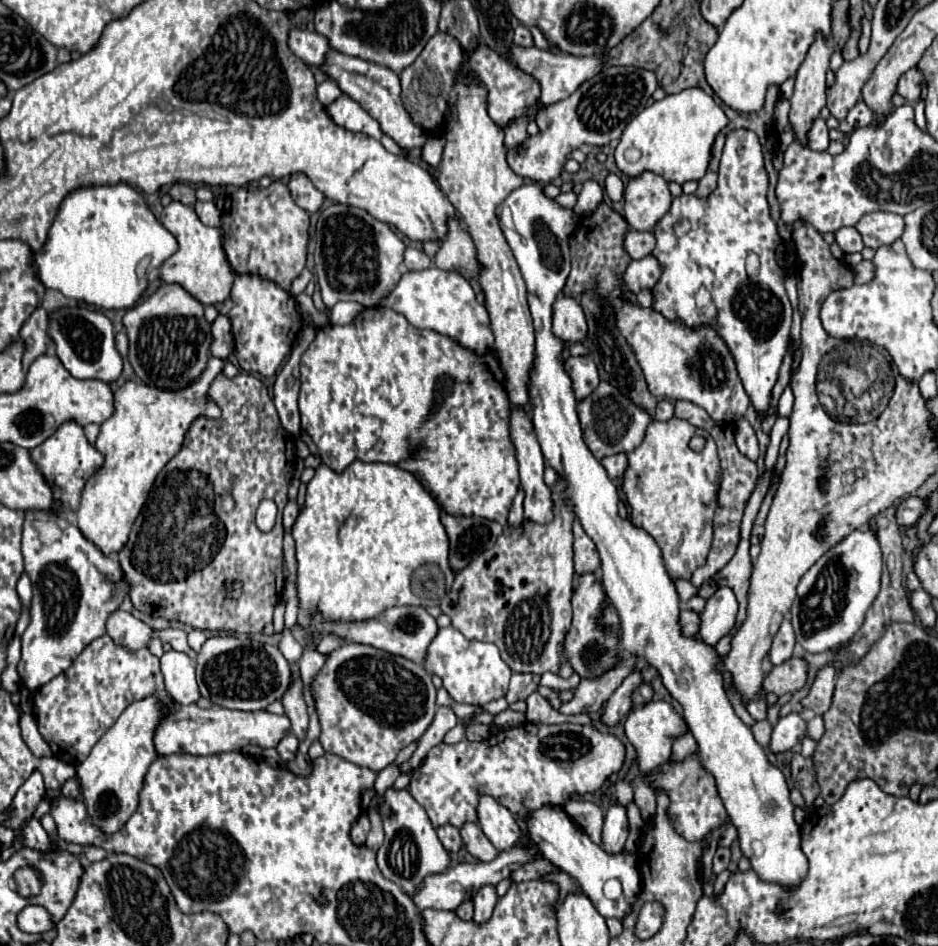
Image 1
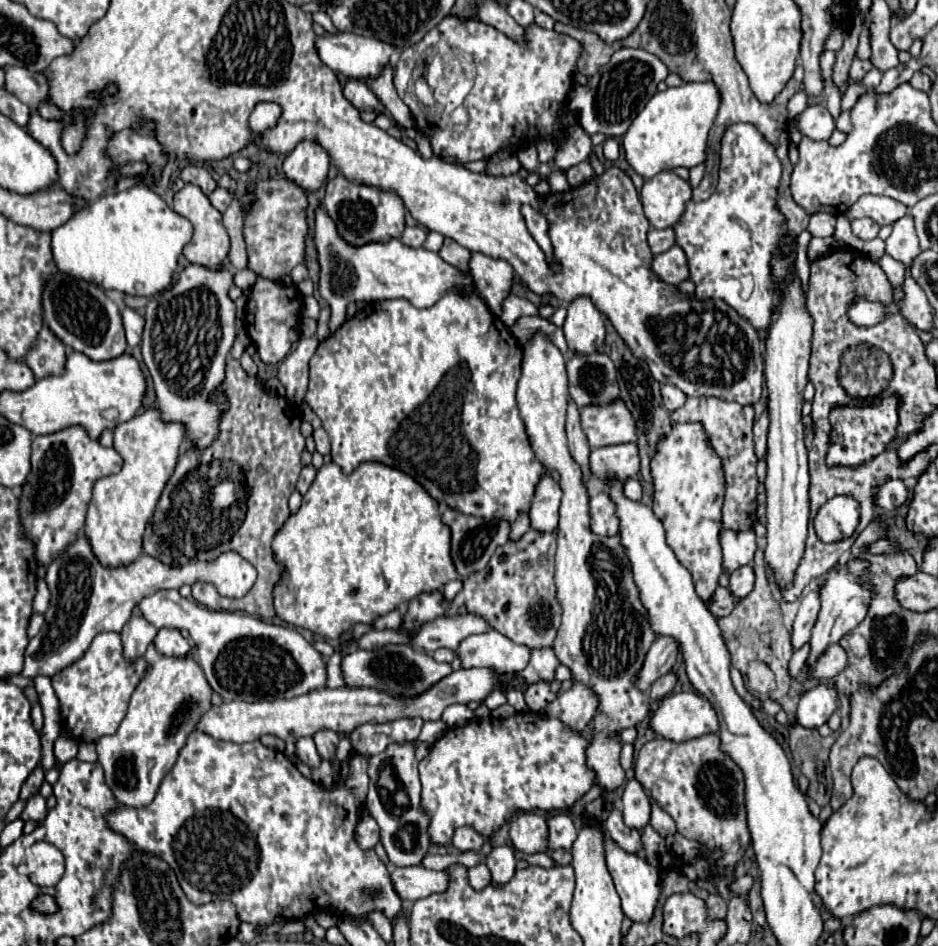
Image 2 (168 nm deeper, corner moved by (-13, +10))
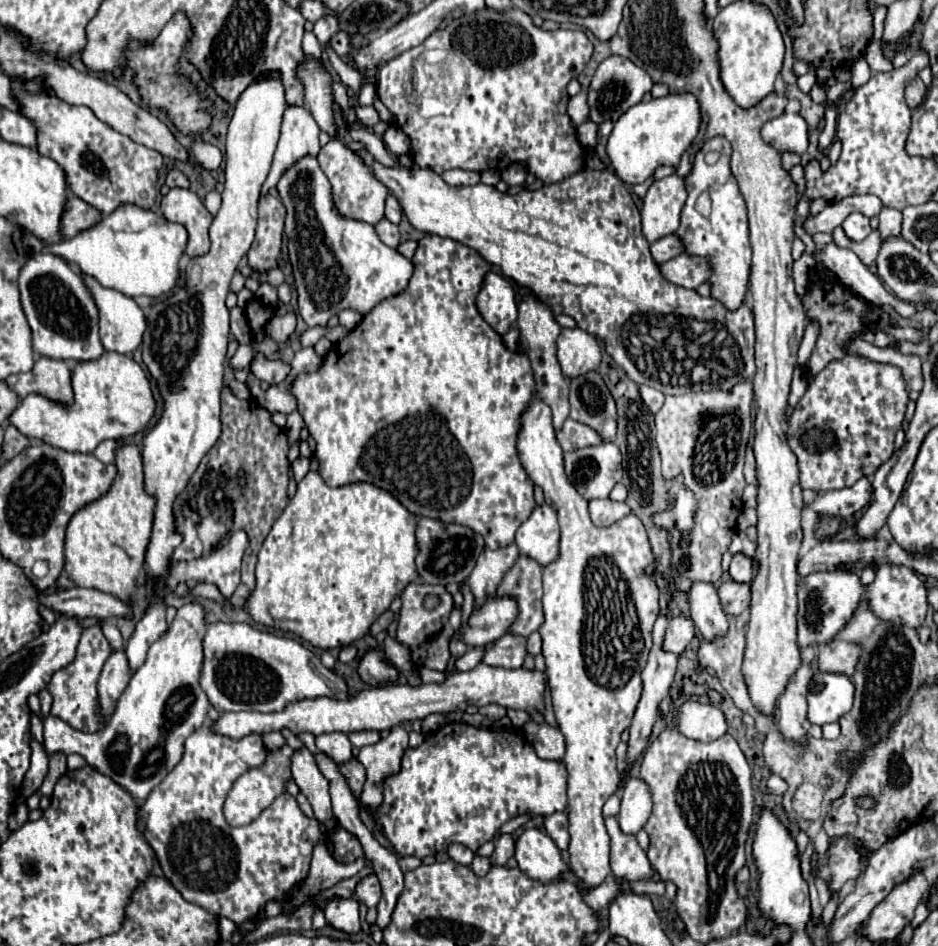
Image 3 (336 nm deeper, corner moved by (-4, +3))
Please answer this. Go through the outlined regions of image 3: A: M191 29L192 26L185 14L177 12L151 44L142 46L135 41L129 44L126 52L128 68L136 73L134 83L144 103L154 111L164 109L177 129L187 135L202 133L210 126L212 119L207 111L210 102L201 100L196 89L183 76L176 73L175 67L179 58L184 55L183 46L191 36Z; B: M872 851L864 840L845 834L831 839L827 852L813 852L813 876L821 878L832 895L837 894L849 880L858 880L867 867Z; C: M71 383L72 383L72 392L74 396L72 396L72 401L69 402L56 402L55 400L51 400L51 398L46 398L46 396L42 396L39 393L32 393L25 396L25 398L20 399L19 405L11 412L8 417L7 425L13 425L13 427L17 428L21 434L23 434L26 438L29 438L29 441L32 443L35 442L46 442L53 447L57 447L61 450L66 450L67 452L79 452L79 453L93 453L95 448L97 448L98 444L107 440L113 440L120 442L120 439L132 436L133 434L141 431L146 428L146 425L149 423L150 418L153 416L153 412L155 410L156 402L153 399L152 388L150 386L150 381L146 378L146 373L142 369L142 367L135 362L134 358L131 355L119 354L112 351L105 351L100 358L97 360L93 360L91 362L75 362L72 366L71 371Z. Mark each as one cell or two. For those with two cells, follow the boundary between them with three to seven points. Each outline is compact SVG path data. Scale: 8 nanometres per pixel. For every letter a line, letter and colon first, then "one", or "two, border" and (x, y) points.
A: one
B: one
C: one

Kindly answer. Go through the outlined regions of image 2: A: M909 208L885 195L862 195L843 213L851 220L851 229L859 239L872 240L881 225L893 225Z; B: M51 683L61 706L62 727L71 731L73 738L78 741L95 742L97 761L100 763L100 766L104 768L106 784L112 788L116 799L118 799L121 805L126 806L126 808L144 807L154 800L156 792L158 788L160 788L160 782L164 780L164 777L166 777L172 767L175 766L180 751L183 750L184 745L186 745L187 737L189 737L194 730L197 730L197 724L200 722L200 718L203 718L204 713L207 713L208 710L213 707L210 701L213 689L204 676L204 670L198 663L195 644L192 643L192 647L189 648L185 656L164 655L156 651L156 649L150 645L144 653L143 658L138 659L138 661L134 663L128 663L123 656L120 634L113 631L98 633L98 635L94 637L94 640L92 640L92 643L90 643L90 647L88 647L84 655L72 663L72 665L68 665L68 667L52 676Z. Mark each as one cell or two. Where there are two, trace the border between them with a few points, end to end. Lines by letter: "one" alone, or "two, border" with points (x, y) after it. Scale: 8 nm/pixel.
A: two, border (851, 220), (867, 216), (880, 225)
B: two, border (143, 658), (144, 674), (131, 693), (124, 716), (111, 734), (102, 735), (95, 742)

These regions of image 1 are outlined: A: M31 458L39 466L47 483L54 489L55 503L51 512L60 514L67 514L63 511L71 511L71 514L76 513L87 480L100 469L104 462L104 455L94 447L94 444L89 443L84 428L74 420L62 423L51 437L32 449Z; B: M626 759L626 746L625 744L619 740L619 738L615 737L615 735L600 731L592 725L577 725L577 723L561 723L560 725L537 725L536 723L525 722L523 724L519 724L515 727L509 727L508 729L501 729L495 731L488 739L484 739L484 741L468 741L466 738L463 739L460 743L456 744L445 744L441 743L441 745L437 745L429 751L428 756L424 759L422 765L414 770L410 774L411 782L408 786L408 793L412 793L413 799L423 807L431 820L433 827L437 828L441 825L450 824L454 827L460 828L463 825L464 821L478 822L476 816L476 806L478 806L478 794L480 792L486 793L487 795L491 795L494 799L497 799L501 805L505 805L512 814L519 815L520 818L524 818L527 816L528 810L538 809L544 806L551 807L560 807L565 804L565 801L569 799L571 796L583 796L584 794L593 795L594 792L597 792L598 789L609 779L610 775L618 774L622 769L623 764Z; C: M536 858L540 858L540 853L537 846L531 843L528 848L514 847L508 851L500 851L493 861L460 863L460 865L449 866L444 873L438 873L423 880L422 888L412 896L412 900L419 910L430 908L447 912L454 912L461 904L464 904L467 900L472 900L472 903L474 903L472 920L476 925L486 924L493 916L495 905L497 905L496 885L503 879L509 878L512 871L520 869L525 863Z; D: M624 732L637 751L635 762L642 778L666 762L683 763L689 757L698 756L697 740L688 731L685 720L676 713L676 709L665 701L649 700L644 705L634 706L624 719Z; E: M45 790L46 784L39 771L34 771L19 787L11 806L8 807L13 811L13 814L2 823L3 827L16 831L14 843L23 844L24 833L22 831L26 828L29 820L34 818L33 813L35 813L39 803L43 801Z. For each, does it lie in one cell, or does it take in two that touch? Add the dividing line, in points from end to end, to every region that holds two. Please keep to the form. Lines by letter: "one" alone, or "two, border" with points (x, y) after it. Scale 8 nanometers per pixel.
A: one
B: one
C: two, border (495, 886), (482, 886), (474, 894), (472, 900)
D: two, border (687, 731), (685, 730), (680, 733), (672, 741), (668, 761)
E: one

